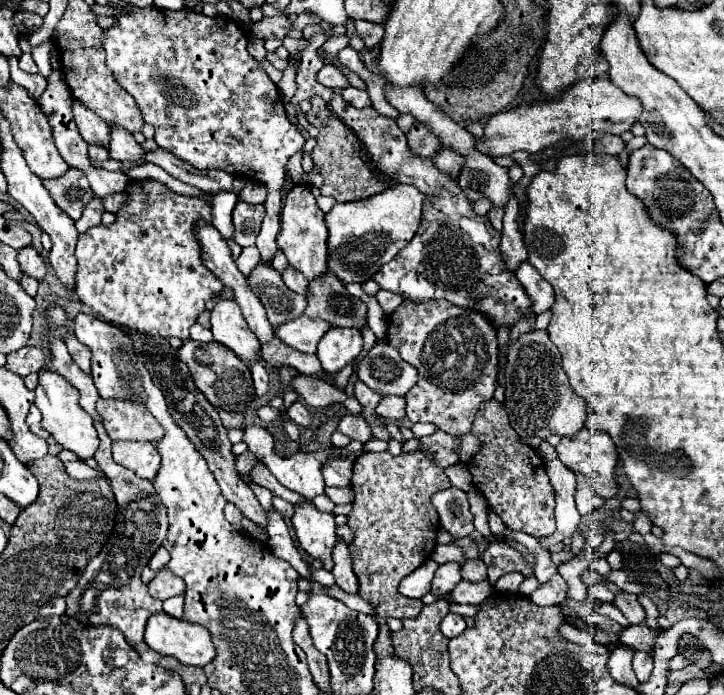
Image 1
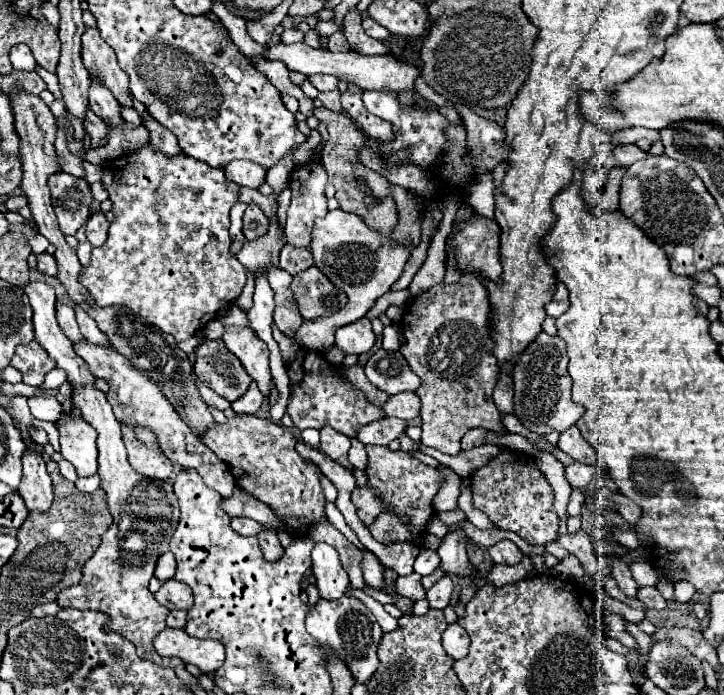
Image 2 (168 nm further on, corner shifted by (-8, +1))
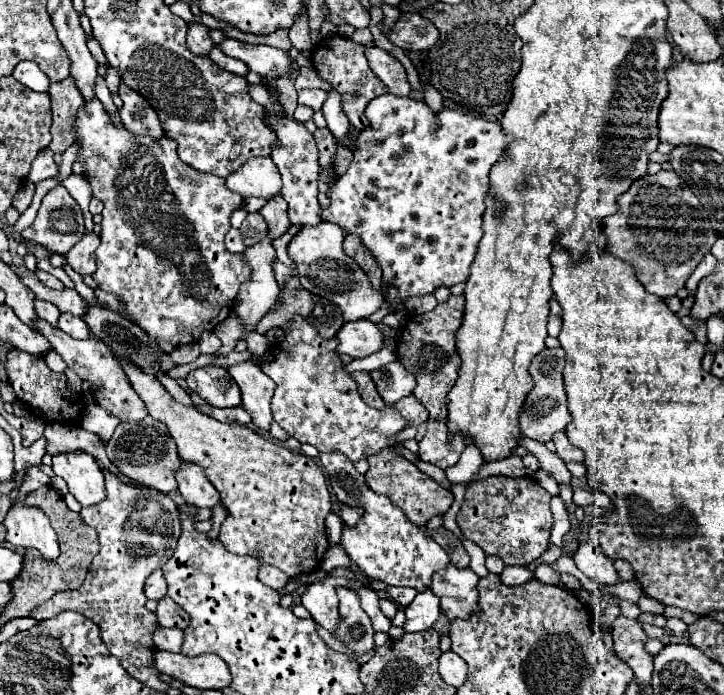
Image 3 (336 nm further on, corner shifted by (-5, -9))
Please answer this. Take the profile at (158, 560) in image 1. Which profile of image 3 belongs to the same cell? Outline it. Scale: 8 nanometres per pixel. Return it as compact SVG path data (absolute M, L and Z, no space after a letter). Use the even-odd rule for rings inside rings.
M155 570L145 582L145 596L153 600L161 600L167 594L167 584L161 570Z

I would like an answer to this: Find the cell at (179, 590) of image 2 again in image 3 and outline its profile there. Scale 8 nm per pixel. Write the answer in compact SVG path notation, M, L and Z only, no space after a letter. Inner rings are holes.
M163 596L157 604L157 618L161 626L175 626L175 628L185 628L189 622L189 614L177 604L173 602L169 596Z

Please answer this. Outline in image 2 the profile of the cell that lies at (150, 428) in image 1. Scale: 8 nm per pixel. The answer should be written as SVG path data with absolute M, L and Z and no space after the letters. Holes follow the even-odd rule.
M82 340L82 342L74 344L74 350L86 362L96 378L102 378L108 382L106 398L112 404L112 410L114 410L114 416L118 422L124 422L130 426L138 424L138 426L152 428L154 434L158 436L158 444L160 444L162 452L174 464L182 466L184 470L196 470L204 478L204 482L208 486L212 486L220 496L224 496L224 498L232 496L232 490L236 488L236 484L234 484L232 474L226 474L226 464L200 442L200 438L176 414L172 404L164 398L164 394L160 394L160 388L156 388L148 376L140 374L140 370L135 369L131 365L132 362L128 362L128 358L124 358L112 346L96 346L88 340Z

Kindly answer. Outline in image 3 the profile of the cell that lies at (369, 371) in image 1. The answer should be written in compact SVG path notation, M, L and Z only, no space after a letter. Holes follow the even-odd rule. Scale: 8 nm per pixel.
M399 360L389 362L387 366L369 372L369 376L375 382L377 392L381 394L387 406L393 406L397 400L405 396L411 396L417 386L413 374L409 374Z

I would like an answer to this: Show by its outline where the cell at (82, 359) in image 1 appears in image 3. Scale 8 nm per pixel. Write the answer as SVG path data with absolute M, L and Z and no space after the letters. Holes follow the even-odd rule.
M35 300L35 310L37 310L37 314L39 314L43 320L47 320L51 326L57 326L57 320L59 320L59 316L61 316L61 310L59 310L55 304L51 304L51 302L47 302L47 300Z

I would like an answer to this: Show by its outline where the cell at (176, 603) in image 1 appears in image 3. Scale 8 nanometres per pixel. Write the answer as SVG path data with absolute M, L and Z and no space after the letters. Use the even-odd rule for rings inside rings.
M159 626L153 634L153 642L155 642L155 648L169 650L169 652L179 652L181 644L183 644L183 630Z

